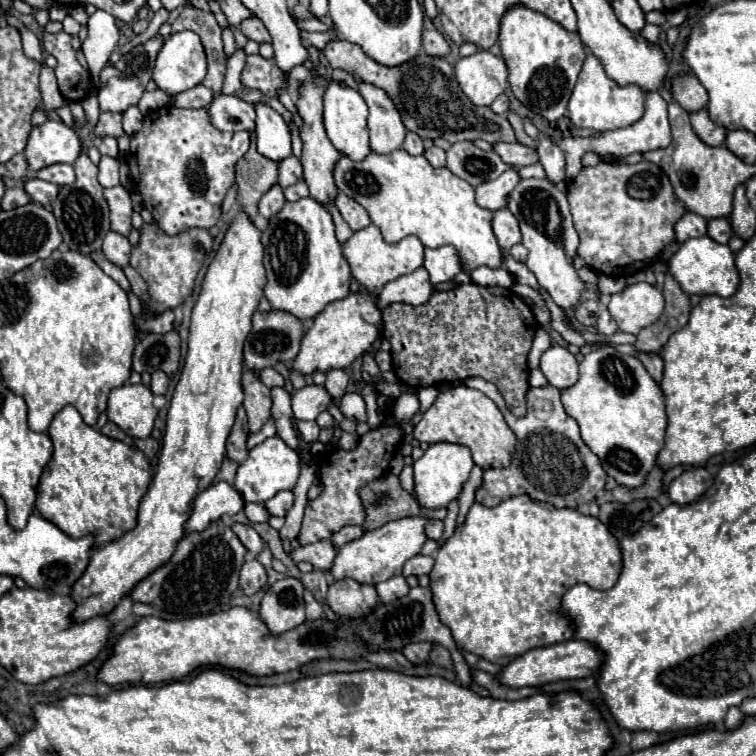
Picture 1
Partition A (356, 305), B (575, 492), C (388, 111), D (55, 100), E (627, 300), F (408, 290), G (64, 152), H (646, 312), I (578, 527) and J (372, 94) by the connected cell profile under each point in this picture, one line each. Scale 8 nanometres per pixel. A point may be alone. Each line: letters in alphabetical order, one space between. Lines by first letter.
A
B
C J
D
E H
F
G
I

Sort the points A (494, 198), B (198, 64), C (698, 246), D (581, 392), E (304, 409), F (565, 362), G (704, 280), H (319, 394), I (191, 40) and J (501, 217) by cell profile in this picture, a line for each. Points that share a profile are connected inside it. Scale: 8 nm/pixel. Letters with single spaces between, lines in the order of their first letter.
A
B I
C G
D
E H
F
J

